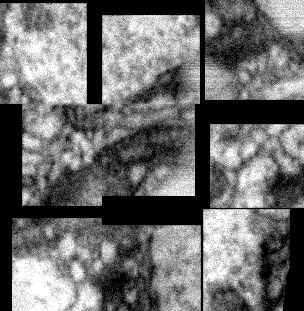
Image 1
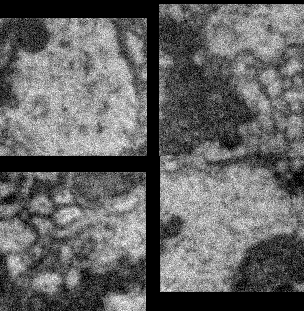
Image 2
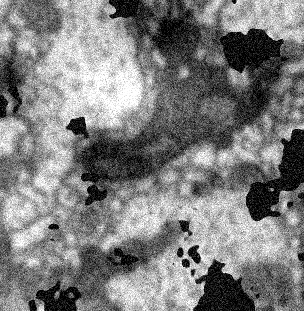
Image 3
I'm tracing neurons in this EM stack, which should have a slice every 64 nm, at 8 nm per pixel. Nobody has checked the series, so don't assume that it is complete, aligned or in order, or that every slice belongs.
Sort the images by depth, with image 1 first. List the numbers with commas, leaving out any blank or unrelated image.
1, 3, 2

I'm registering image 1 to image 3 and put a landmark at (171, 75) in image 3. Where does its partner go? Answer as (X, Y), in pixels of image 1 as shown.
(119, 250)

